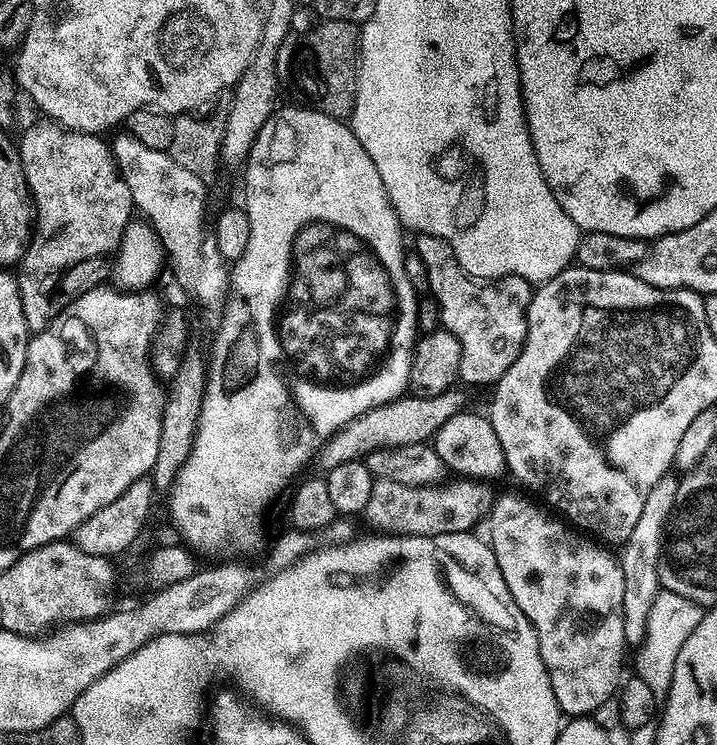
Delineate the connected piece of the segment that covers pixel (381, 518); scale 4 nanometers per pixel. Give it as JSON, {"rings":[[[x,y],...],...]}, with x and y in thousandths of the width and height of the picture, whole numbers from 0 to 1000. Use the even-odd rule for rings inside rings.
{"rings":[[[651,642],[630,644],[626,652],[612,650],[583,655],[543,643],[523,643],[505,697],[517,713],[534,718],[608,721],[622,715],[654,714],[672,690],[679,691],[685,686],[689,663],[674,646]]]}

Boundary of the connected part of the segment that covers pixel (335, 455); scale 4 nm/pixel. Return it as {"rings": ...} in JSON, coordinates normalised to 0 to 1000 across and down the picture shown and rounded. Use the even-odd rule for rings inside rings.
{"rings":[[[626,523],[609,532],[565,529],[556,537],[545,537],[494,561],[462,589],[453,592],[444,608],[444,623],[448,623],[448,630],[456,631],[477,626],[477,620],[508,617],[517,607],[530,601],[559,601],[601,592],[609,577],[649,546],[646,529],[636,525]]]}

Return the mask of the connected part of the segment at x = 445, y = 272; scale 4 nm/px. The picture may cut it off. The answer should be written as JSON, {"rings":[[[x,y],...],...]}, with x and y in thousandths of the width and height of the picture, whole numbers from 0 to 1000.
{"rings":[[[582,315],[579,342],[591,354],[597,387],[608,401],[614,435],[639,454],[644,464],[643,511],[653,515],[690,517],[717,491],[736,447],[736,412],[743,383],[727,370],[702,370],[693,376],[665,376],[639,352],[628,325],[609,317]]]}

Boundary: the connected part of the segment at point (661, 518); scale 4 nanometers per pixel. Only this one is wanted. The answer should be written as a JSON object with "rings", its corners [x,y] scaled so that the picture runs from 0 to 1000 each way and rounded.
{"rings":[[[908,660],[901,666],[901,675],[884,713],[872,726],[865,746],[865,758],[869,762],[869,827],[870,827],[870,858],[881,867],[891,866],[898,859],[900,835],[905,828],[907,813],[921,793],[916,760],[921,744],[925,740],[926,710],[936,697],[939,679],[943,678],[941,660],[919,662]]]}

